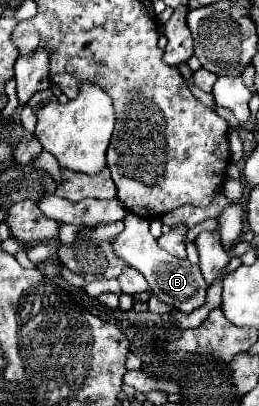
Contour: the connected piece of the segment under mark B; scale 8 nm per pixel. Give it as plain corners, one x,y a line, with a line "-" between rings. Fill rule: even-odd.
127,213
123,223
125,223
125,229
113,241
113,249
117,251
117,255
121,255
121,259
125,259
129,267
137,269
147,279
147,283
153,289
153,295
157,295
163,303
173,303
183,313
191,313
199,309
205,303
205,291
207,291
207,283
199,267
191,265
187,259
177,259
169,255
167,251
163,251
157,245
157,241
151,237
147,219

